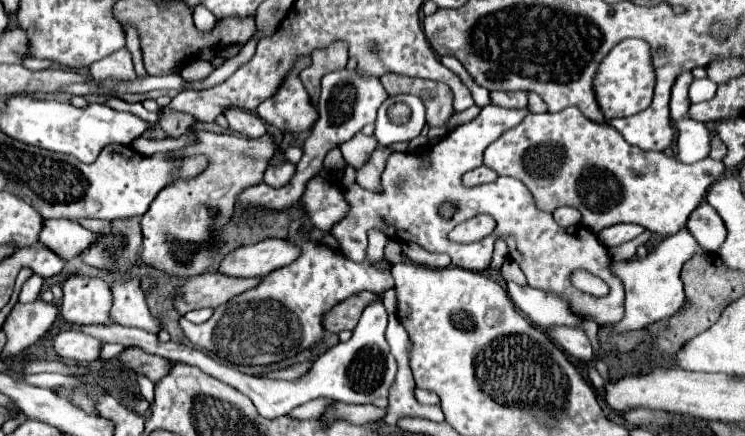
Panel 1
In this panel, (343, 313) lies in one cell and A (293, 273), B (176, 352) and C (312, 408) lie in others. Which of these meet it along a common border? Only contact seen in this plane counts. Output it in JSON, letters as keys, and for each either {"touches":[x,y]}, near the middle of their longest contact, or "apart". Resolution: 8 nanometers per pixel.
{"A":{"touches":[346,299]},"B":{"touches":[363,312]},"C":"apart"}

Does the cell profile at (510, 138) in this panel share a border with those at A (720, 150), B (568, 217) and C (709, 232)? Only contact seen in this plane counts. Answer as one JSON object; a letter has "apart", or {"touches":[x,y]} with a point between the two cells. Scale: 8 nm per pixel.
{"A":{"touches":[715,158]},"B":{"touches":[571,207]},"C":{"touches":[691,211]}}

